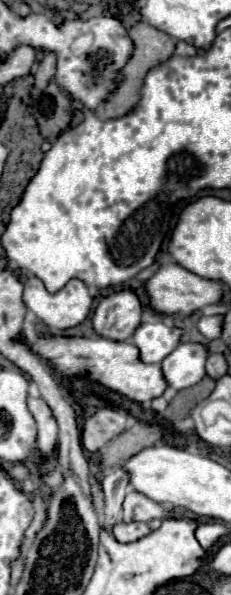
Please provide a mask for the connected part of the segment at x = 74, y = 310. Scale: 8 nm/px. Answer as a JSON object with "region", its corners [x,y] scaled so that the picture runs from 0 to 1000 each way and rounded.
{"region":[[[121,466],[104,476],[104,513],[139,519],[208,550],[303,553],[381,533],[398,499],[381,482],[338,469],[312,469],[251,492],[208,492],[165,466]]]}

